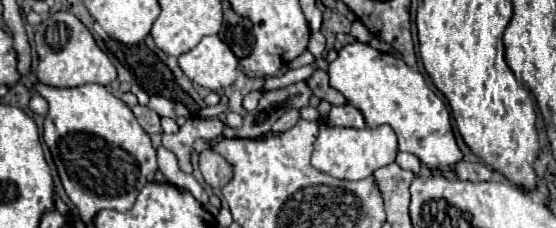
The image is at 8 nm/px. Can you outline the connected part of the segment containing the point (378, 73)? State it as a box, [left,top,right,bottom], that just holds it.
[327,41,463,171]

